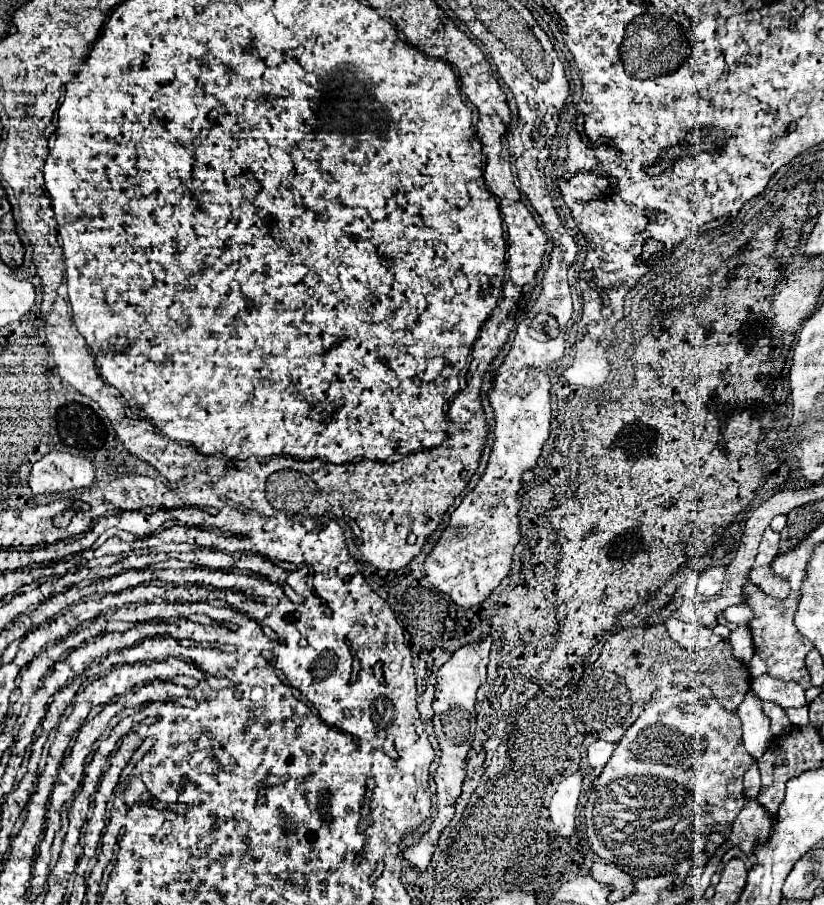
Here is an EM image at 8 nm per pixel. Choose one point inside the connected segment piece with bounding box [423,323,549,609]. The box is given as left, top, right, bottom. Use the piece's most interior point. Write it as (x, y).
(473, 554)

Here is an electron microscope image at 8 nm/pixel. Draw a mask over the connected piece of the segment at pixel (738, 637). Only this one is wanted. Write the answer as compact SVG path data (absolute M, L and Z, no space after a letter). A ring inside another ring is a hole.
M745 625L737 627L735 631L731 631L729 643L731 643L731 647L733 647L735 659L739 659L739 661L743 661L743 663L749 663L749 661L751 661L751 657L753 657L753 653L755 653L755 647L753 647L751 631L749 631Z

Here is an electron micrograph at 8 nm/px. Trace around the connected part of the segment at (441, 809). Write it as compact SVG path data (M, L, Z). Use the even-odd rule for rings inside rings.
M485 637L479 643L467 643L459 647L451 659L437 671L437 685L435 685L435 699L433 699L433 711L435 711L435 735L441 745L441 759L439 767L435 771L435 783L437 783L437 815L425 835L421 835L419 843L405 847L403 857L419 871L425 871L431 855L437 847L437 839L441 831L447 827L455 813L455 799L461 793L461 783L465 779L465 761L467 751L471 747L471 729L475 729L475 693L485 683L485 667L489 661L489 649L491 649L491 637Z

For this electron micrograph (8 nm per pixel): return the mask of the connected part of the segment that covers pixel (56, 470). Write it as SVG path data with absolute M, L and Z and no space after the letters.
M49 451L33 463L29 487L33 493L53 493L87 487L93 479L95 465L89 459L65 451Z

